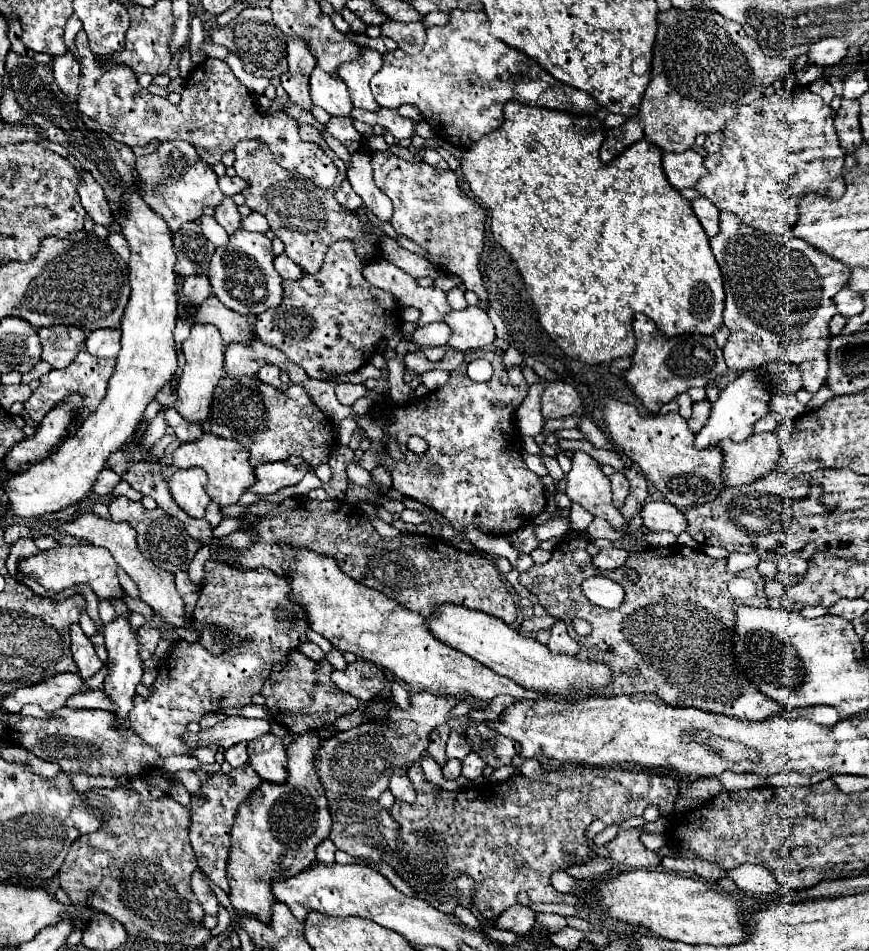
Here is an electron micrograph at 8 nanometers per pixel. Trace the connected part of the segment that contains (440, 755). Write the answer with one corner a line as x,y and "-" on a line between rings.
433,731
431,735
431,741
429,741
429,747
427,747
427,753
443,767
447,763
447,755
445,755
445,741
441,739
441,735
437,731

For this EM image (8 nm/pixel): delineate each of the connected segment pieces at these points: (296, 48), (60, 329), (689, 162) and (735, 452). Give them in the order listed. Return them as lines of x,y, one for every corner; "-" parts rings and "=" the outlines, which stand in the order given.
301,37
287,39
287,61
289,61
289,71
281,77
281,85
287,91
289,101
309,111
313,105
309,97
309,75
317,61
311,55
305,39
=
51,325
37,331
43,345
43,361
55,369
67,367
85,343
85,331
71,325
=
689,149
683,153
663,153
663,171
675,189
695,187
709,171
701,153
=
753,433
747,441
733,443
733,441
723,441
719,443
723,451
723,483
725,487
741,487
741,485
751,485
757,479
765,477
777,467
781,445
777,435
773,433

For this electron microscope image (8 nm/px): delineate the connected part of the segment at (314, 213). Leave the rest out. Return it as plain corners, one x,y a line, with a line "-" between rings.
301,125
299,134
303,141
317,143
333,159
337,169
339,169
335,185
329,187
329,189
315,187
315,183
311,183
303,175
299,175
295,171
281,169
277,165
277,161
273,159
269,147
263,141
256,141
255,139
243,140
233,149
235,151
233,167
237,175
243,177
253,187
253,189
245,191
245,205
249,205
251,211
257,211
257,213
261,213
267,219
269,229
275,233
275,237
279,237
283,241
285,253
299,267
303,267
305,273
317,273
321,269
321,263
323,263
327,247
331,243
339,241
339,239
353,239
355,241
355,249
359,251
361,259
365,263
369,263
369,259
375,259
375,249
365,239
363,229
361,229
361,221
357,219
355,213
349,213
347,209
343,209
335,201
335,191
341,187
341,183
347,177
345,163
337,157
315,127

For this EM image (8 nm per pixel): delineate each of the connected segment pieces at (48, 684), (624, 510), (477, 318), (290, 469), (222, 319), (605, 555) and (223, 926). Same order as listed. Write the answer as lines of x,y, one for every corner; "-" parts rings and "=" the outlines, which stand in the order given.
63,673
55,675
43,683
37,683
33,687
21,687
15,693
7,695
3,699
3,709
7,713
19,713
23,705
35,703
45,711
57,711
65,705
65,701
77,693
91,691
85,687
85,679
79,677
79,673
=
624,469
621,472
628,479
630,490
623,503
623,507
621,507
619,511
621,511
621,515
625,517
625,521
629,523
629,521
639,513
639,507
644,504
648,496
647,481
645,481
645,477
633,469
=
467,307
463,311
449,311
445,323
453,327
449,345
457,351
469,353
473,349
487,349
495,341
495,327
489,315
479,307
=
293,457
293,463
291,461
275,461
275,463
257,465
255,467
255,483
247,491
257,493
257,495
277,493
279,489
283,489
287,485
297,485
307,471
309,471
307,463
303,463
303,459
299,459
299,457
=
211,295
197,307
181,309
181,317
175,327
175,343
183,343
187,339
189,327
193,323
211,323
219,327
225,345
251,341
253,337
253,325
249,323
249,319
245,315
231,311
229,307
223,307
223,303
215,295
=
601,549
601,553
597,553
593,557
593,563
601,569
617,569
623,567
629,559
629,553
625,549
=
221,905
219,907
219,915
217,915
217,927
213,927
211,931
217,931
217,935
221,935
223,931
227,931
227,927
231,925
231,917
229,917
229,911

